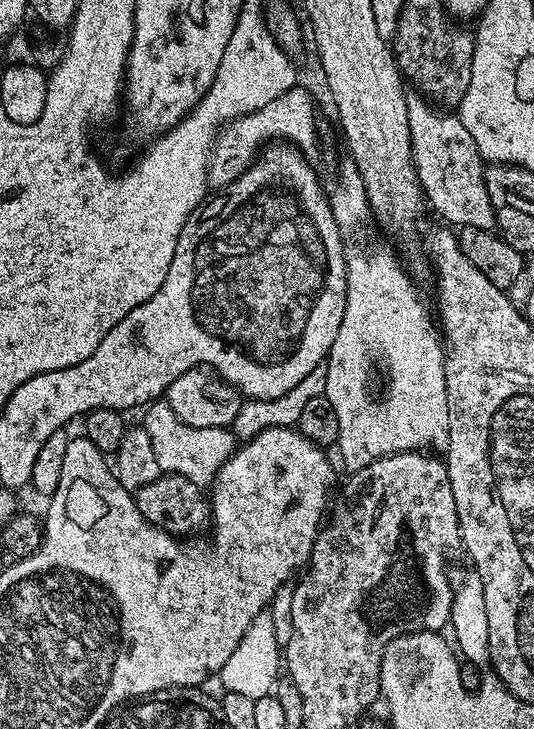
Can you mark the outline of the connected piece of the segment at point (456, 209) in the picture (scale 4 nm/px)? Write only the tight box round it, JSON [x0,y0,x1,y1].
[408,94,496,229]

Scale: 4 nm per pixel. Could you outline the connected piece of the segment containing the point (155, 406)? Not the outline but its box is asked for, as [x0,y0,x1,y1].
[142,402,238,486]

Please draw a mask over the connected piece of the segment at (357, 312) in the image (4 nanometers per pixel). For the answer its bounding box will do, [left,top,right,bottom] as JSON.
[325,248,450,473]

